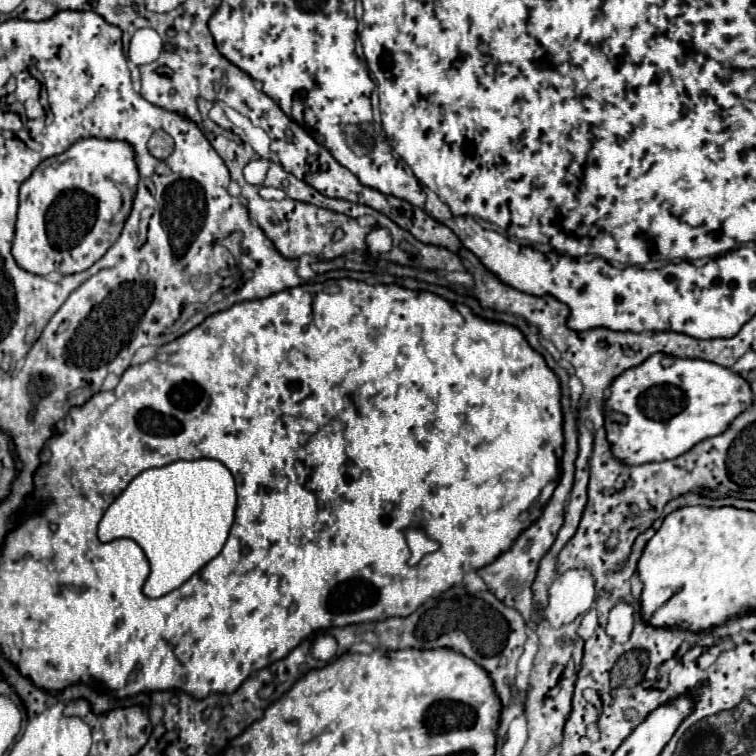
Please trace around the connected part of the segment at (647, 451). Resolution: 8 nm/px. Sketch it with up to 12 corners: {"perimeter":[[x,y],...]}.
{"perimeter":[[653,354],[609,388],[613,456],[677,458],[753,404],[743,376]]}

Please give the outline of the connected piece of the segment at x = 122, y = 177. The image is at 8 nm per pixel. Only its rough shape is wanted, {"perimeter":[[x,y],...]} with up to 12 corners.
{"perimeter":[[81,138],[21,184],[13,258],[75,274],[119,238],[125,140]]}

